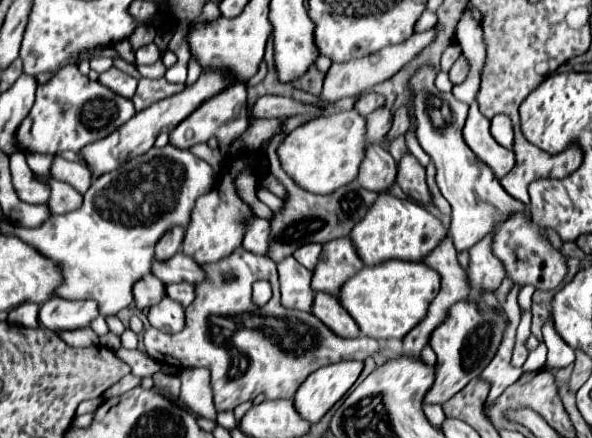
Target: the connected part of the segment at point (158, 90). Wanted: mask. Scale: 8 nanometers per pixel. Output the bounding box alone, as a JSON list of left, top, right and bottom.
[131,79,183,111]

